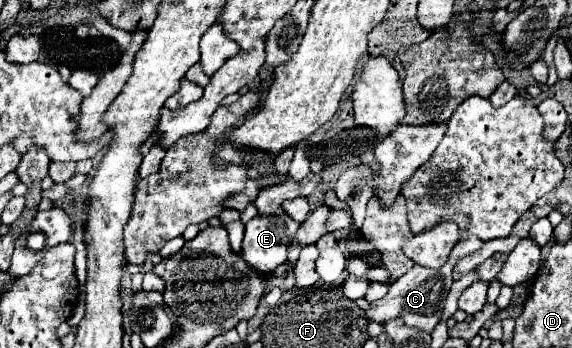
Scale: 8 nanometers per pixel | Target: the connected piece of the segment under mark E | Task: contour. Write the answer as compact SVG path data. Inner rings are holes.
M285 212L251 218L245 224L241 258L261 274L273 272L279 264L285 264L287 248L291 246L297 228L299 222Z

